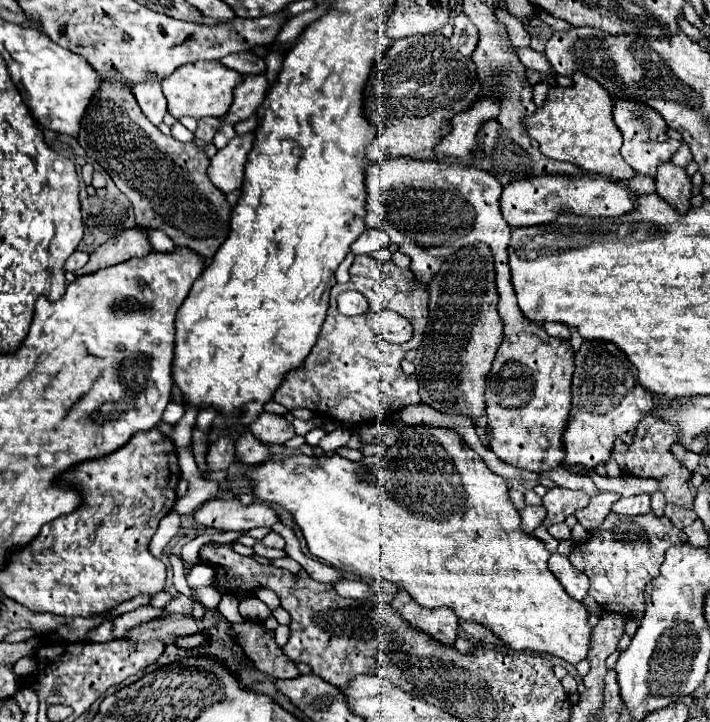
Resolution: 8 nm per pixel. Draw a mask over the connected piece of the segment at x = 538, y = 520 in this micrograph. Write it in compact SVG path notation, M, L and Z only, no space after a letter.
M525 507L519 513L521 513L523 533L533 533L545 521L545 509L543 507Z

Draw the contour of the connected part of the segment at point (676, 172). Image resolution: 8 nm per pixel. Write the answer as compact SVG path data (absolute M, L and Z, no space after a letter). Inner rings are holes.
M665 163L657 169L655 175L657 193L671 205L677 207L679 213L687 213L691 203L691 177L683 167L677 167L673 163Z

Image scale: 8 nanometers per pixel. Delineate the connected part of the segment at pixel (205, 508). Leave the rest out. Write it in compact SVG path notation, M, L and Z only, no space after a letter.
M211 499L195 511L195 521L219 531L245 531L253 527L271 527L277 523L277 515L265 503L245 507L239 503L239 499Z

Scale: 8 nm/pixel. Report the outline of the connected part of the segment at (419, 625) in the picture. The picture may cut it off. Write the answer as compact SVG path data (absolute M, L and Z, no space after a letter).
M397 591L391 605L415 629L421 629L421 631L429 633L433 639L437 639L445 645L455 643L459 621L457 621L457 615L449 607L425 609L425 607L417 605L417 601L413 601L413 597L409 597L409 593L405 593L405 591Z

